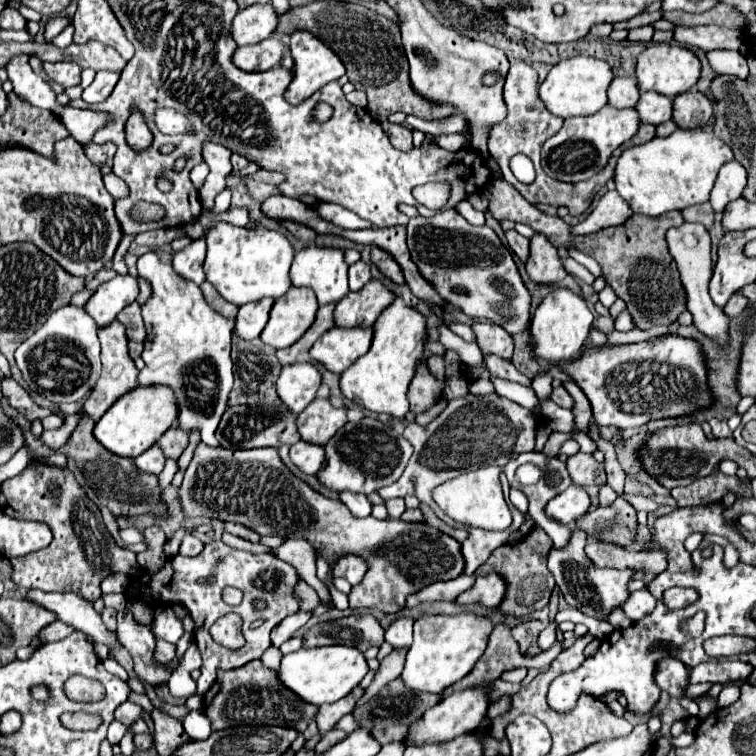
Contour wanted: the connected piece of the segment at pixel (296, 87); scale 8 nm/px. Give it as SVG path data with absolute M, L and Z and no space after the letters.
M308 32L292 34L290 52L294 58L294 78L284 92L288 104L300 104L324 84L346 74L340 58Z

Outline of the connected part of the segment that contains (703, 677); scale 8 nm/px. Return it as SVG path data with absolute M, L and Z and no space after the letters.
M724 660L724 662L704 662L690 670L690 682L718 682L718 684L730 684L746 680L752 674L754 666L740 660Z

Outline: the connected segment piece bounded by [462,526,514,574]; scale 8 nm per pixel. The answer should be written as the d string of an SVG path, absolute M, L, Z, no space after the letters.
M464 526L464 530L468 532L468 540L462 546L464 562L466 562L464 574L474 574L476 568L482 566L498 546L506 544L508 542L508 536L514 532L514 530L488 532L488 530L470 528L470 526Z

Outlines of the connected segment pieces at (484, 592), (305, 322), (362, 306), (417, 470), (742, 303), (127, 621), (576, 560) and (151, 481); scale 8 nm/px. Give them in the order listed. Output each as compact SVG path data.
M488 574L488 576L478 576L474 586L466 592L462 592L456 598L456 604L466 606L466 604L482 604L484 608L496 608L504 596L506 584L502 576L498 574Z
M290 288L274 302L260 340L272 348L288 348L312 326L316 310L318 302L310 288Z
M370 280L362 290L348 292L344 300L336 304L334 324L340 328L372 328L382 310L392 302L394 294L388 292L378 280Z
M472 396L460 400L450 400L448 408L432 420L428 426L406 426L404 438L414 446L414 454L408 460L408 466L404 474L386 488L380 488L378 494L382 500L388 498L406 498L416 496L422 504L428 504L446 524L454 528L462 528L458 522L448 518L432 500L430 492L436 484L442 484L444 480L450 480L458 474L462 474L468 468L480 468L486 464L504 466L512 454L532 452L534 450L534 436L538 428L538 418L532 410L522 408L520 404L498 396Z
M733 295L732 300L728 301L728 304L724 306L724 313L730 318L736 318L742 314L742 310L746 310L748 306L748 300L742 295Z
M130 610L118 612L118 638L120 644L132 654L134 670L140 680L150 684L152 688L166 684L178 660L174 658L168 664L154 660L156 638L150 634L148 626L140 626Z
M576 526L572 528L570 540L564 548L552 548L548 554L548 570L552 572L560 592L564 594L566 602L580 612L606 620L606 616L618 608L628 598L628 582L632 578L632 570L602 570L592 564L592 560L584 552L586 546L586 532L580 532Z
M80 418L76 430L70 436L70 444L64 444L58 452L66 458L72 458L80 472L86 478L86 484L96 492L100 502L108 506L112 514L128 514L128 516L144 516L144 514L160 514L164 510L160 502L160 490L158 490L158 478L152 474L142 474L134 466L132 458L120 458L112 456L106 448L100 448L100 442L92 436L94 420L92 418Z

